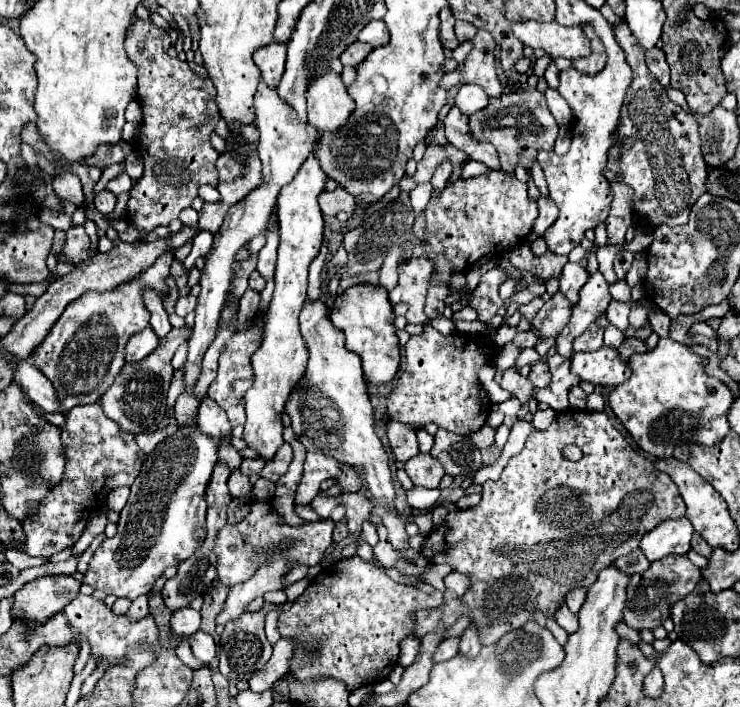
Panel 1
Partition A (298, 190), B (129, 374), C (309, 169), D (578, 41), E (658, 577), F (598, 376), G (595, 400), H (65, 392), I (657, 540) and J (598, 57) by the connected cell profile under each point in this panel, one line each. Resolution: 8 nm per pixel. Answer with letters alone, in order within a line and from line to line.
A C
B
D
E
F
G
H
I
J

